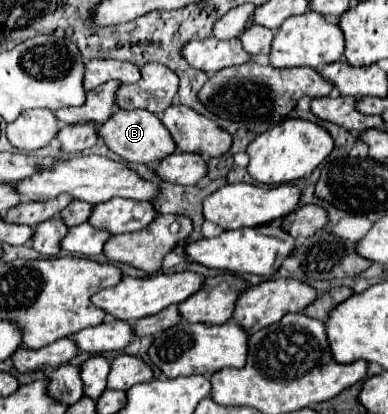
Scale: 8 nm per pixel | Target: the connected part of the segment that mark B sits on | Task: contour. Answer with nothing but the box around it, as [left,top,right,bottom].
[97,110,175,164]

